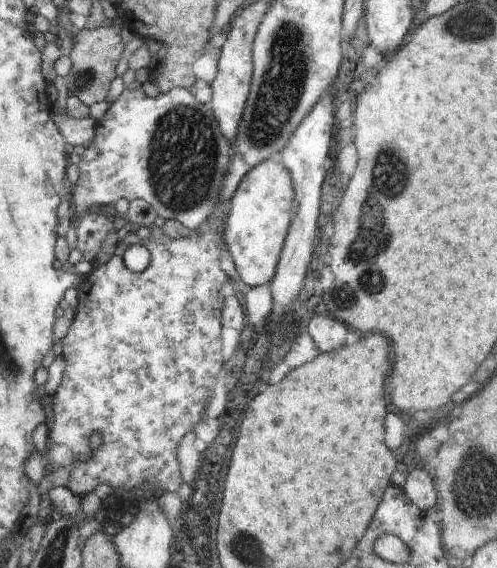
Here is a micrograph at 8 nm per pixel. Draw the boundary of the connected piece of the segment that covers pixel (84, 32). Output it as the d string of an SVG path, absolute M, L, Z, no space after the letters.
M118 17L108 25L95 30L80 29L73 36L73 48L69 55L72 62L71 72L64 78L69 96L76 96L88 107L93 103L106 100L110 83L117 76L116 65L124 51L125 43L120 38L123 25Z

